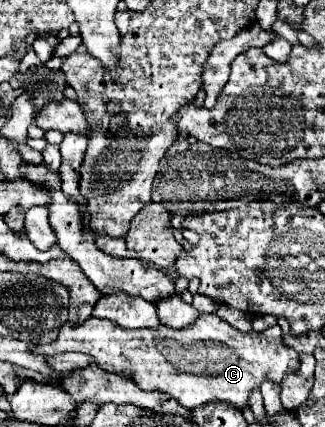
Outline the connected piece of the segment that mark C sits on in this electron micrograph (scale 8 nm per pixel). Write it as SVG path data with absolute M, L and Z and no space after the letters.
M199 314L187 330L171 330L167 326L127 330L111 320L91 316L79 326L65 322L57 340L37 344L31 352L41 356L81 352L91 358L91 364L103 370L119 372L121 368L129 368L141 390L169 392L189 410L213 400L223 400L243 410L249 392L259 388L263 380L281 384L283 376L295 372L299 366L297 352L283 342L279 326L267 328L265 332L251 330L243 334L217 314Z

